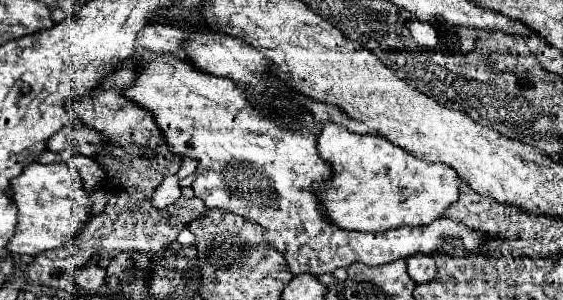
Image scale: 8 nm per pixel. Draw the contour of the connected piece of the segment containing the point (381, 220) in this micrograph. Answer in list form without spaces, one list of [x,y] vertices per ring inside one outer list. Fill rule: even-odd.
[[[324,123],[318,151],[336,173],[332,183],[314,185],[328,219],[352,231],[388,231],[402,225],[428,225],[458,201],[458,173],[444,163],[420,161],[384,137],[356,135],[336,123]]]

